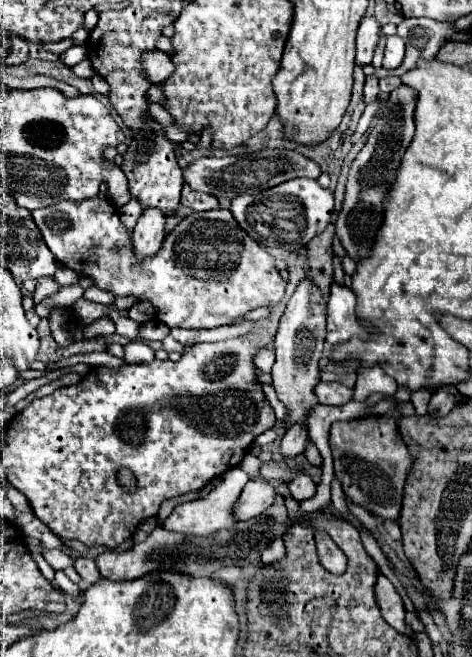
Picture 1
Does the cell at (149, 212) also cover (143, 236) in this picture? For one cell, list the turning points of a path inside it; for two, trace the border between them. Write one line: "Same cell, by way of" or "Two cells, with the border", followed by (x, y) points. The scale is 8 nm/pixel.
Same cell, by way of (147, 226)

